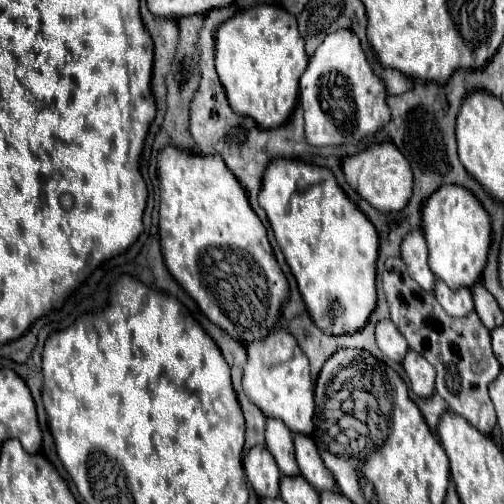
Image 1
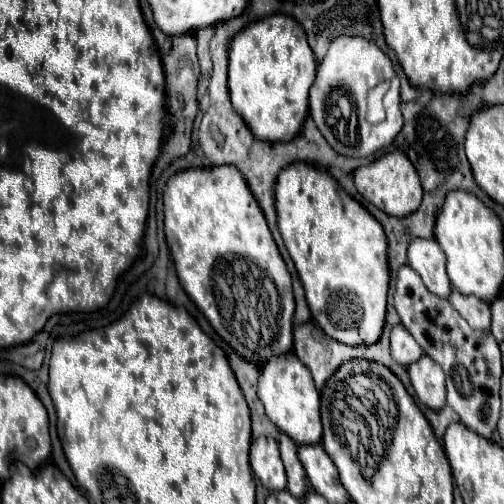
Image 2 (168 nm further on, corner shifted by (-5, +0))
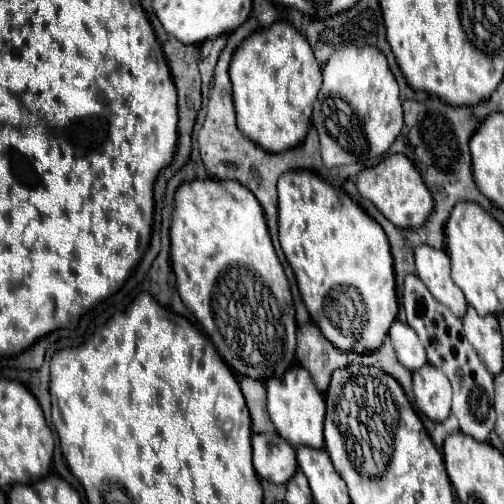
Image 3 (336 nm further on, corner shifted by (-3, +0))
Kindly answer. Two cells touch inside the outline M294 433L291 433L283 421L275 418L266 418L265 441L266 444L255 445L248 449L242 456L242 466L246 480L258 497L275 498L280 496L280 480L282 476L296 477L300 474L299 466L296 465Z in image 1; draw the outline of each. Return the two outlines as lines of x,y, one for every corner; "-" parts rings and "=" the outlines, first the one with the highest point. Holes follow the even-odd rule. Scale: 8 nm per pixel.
266,418
265,441
271,456
275,458
282,476
296,477
300,474
296,465
294,433
291,433
283,421
=
266,444
246,450
242,466
248,484
260,499
280,496
282,474

